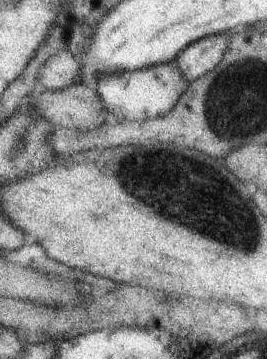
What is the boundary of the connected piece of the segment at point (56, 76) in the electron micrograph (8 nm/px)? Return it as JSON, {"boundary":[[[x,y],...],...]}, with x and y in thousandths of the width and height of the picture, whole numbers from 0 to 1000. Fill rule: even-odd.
{"boundary":[[[225,142],[195,153],[146,195],[142,242],[240,251],[300,231],[300,164],[266,145]]]}

